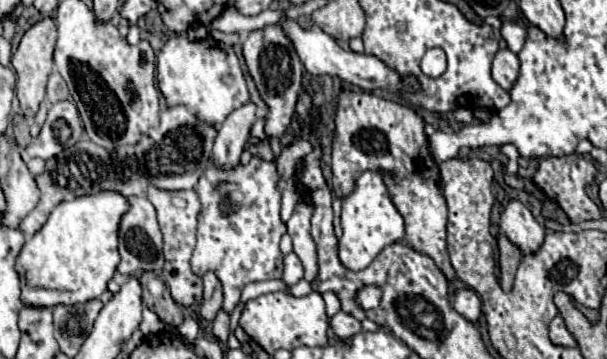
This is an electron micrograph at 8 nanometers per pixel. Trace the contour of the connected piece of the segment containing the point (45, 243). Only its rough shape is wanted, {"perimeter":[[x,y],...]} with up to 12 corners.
{"perimeter":[[124,194],[58,204],[16,268],[26,306],[82,304],[118,264]]}

